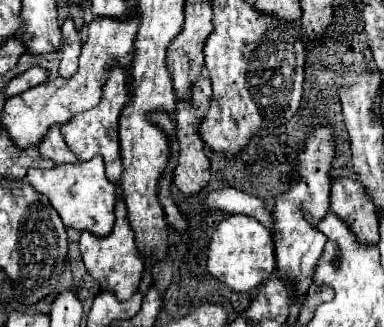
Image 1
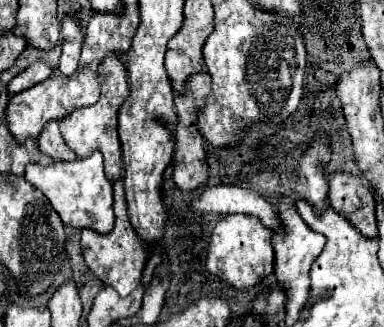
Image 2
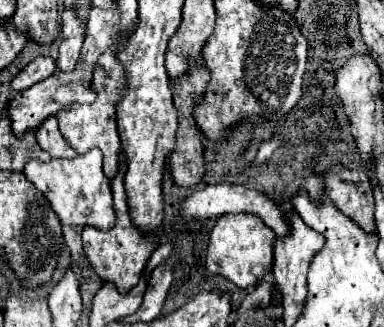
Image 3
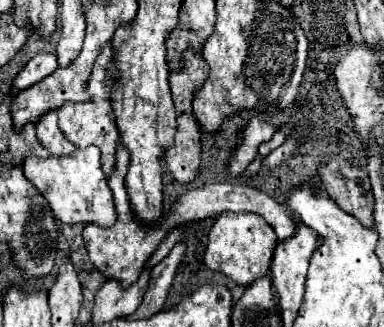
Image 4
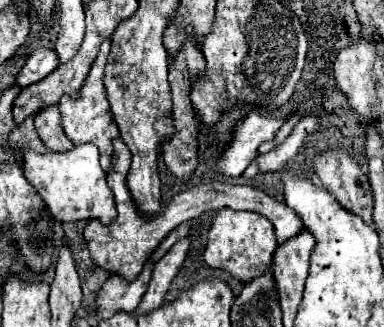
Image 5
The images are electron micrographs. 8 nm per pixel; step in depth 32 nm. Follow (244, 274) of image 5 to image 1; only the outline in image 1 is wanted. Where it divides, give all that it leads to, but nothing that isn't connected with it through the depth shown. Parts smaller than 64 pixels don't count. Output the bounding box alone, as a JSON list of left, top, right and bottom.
[208,214,276,292]

